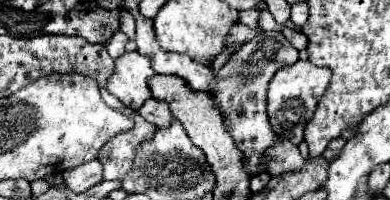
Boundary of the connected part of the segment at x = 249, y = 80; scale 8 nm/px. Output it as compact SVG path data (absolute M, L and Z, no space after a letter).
M262 32L254 40L242 44L242 48L234 52L218 72L214 72L210 94L218 110L222 110L228 134L232 136L236 148L242 150L242 162L250 176L266 172L262 166L262 156L270 146L274 146L274 142L278 142L278 136L272 132L266 114L268 84L282 66L294 64L296 60L298 50L280 32Z

